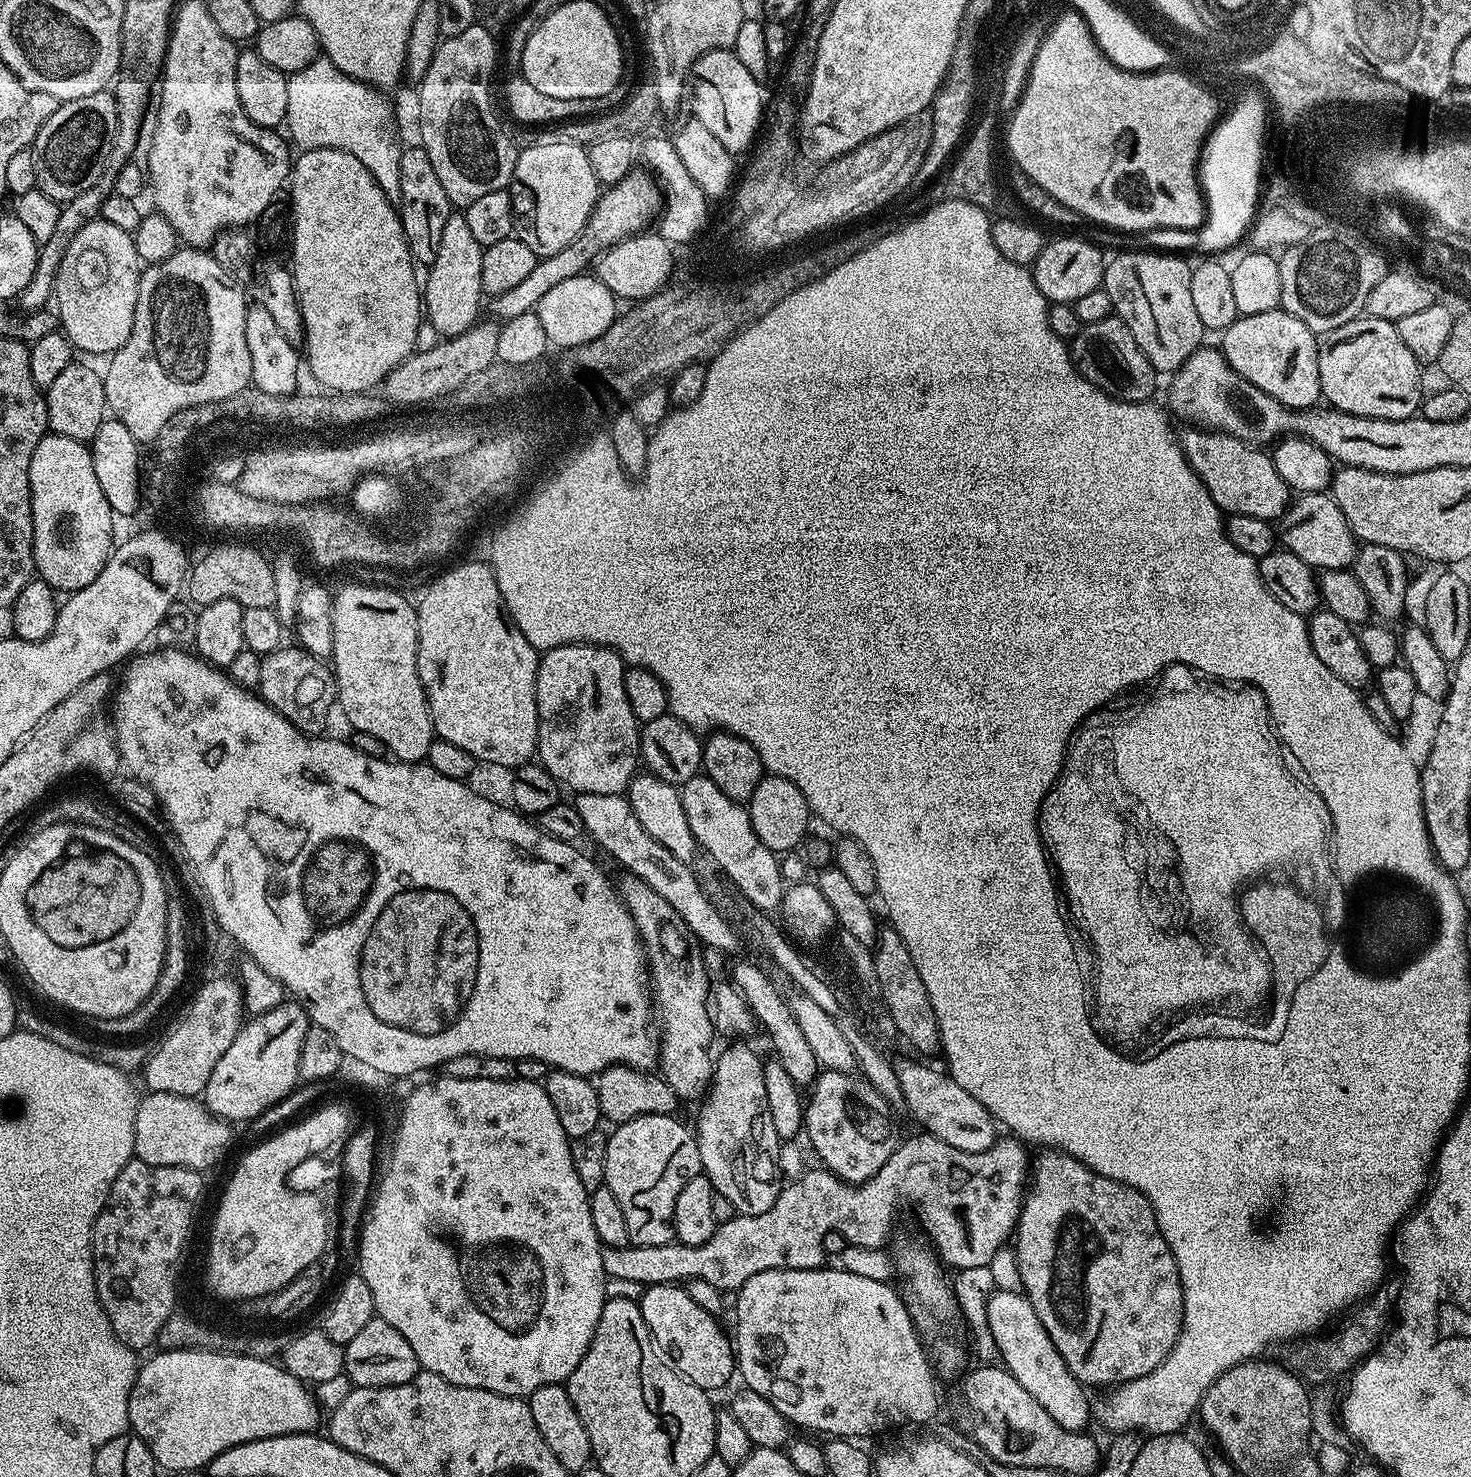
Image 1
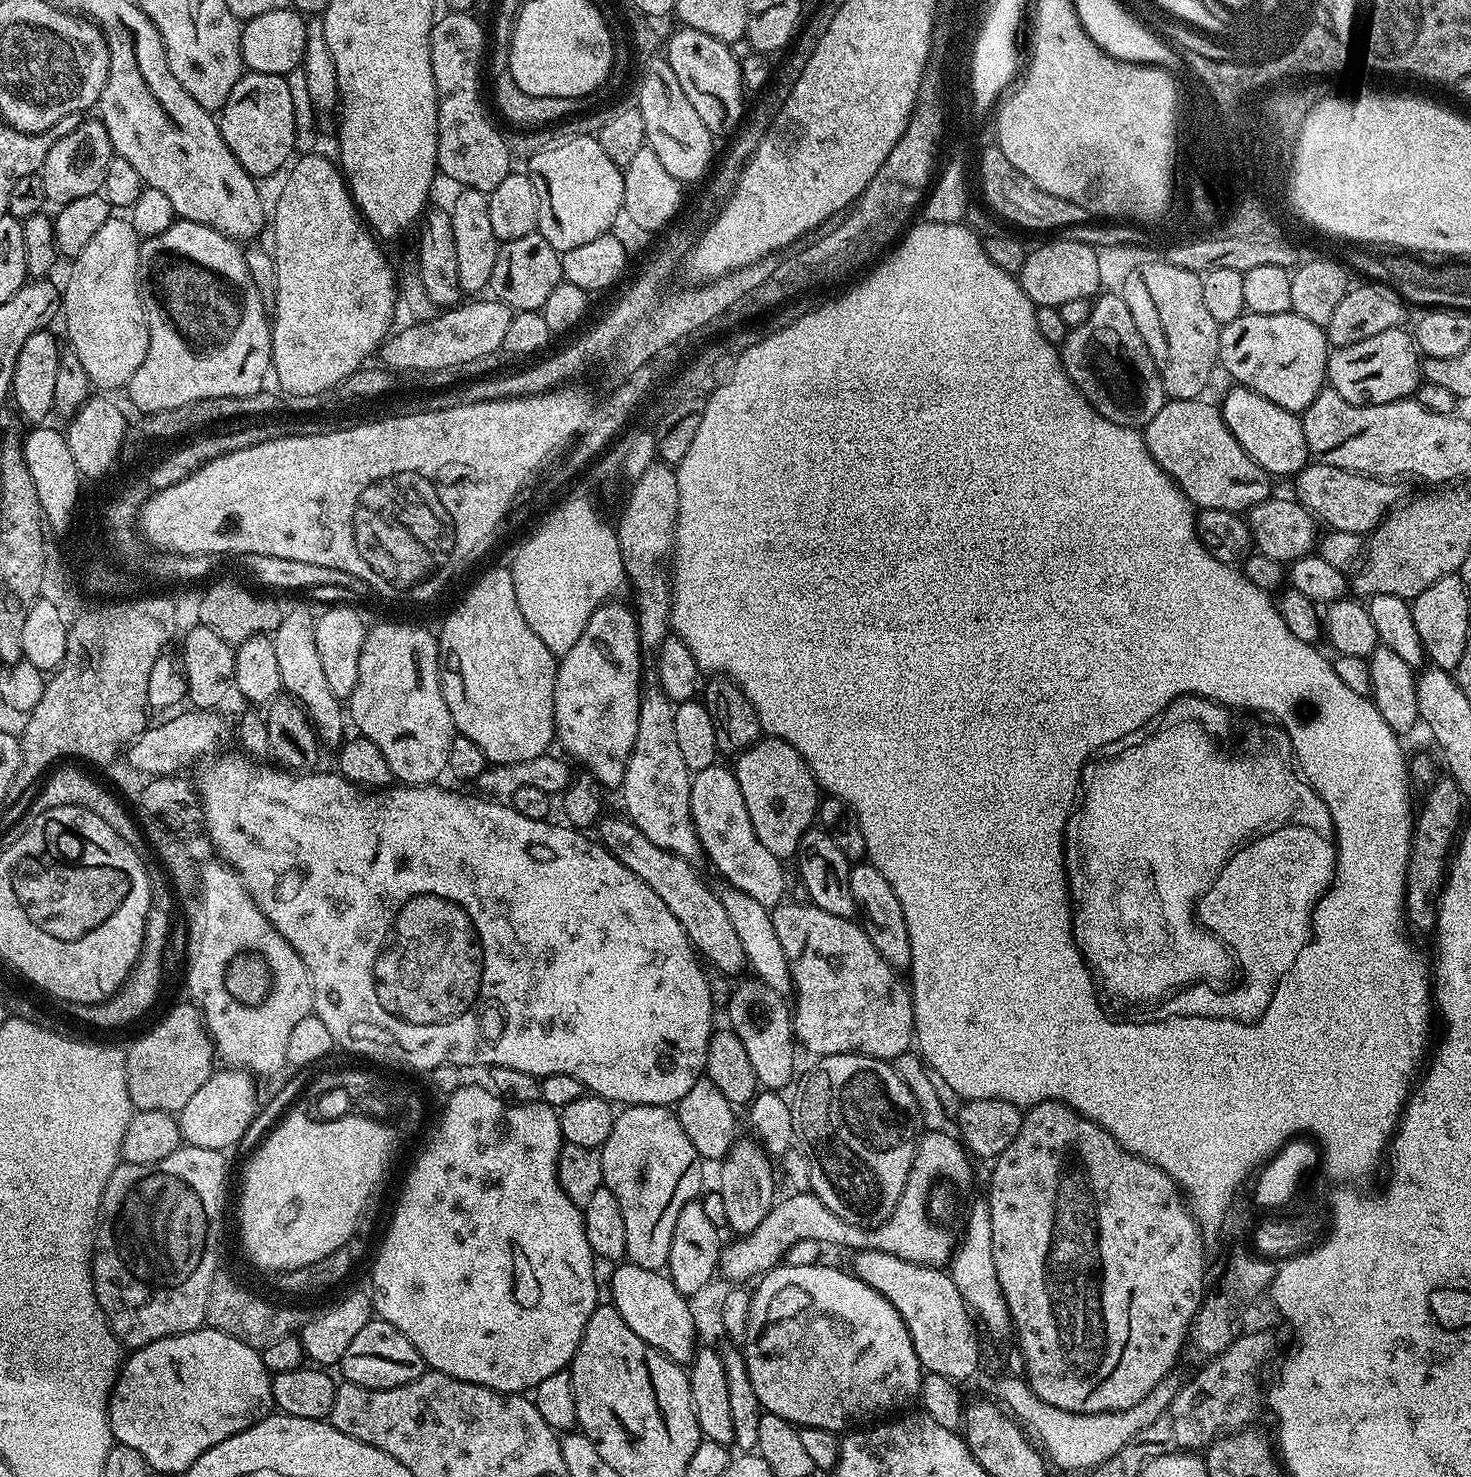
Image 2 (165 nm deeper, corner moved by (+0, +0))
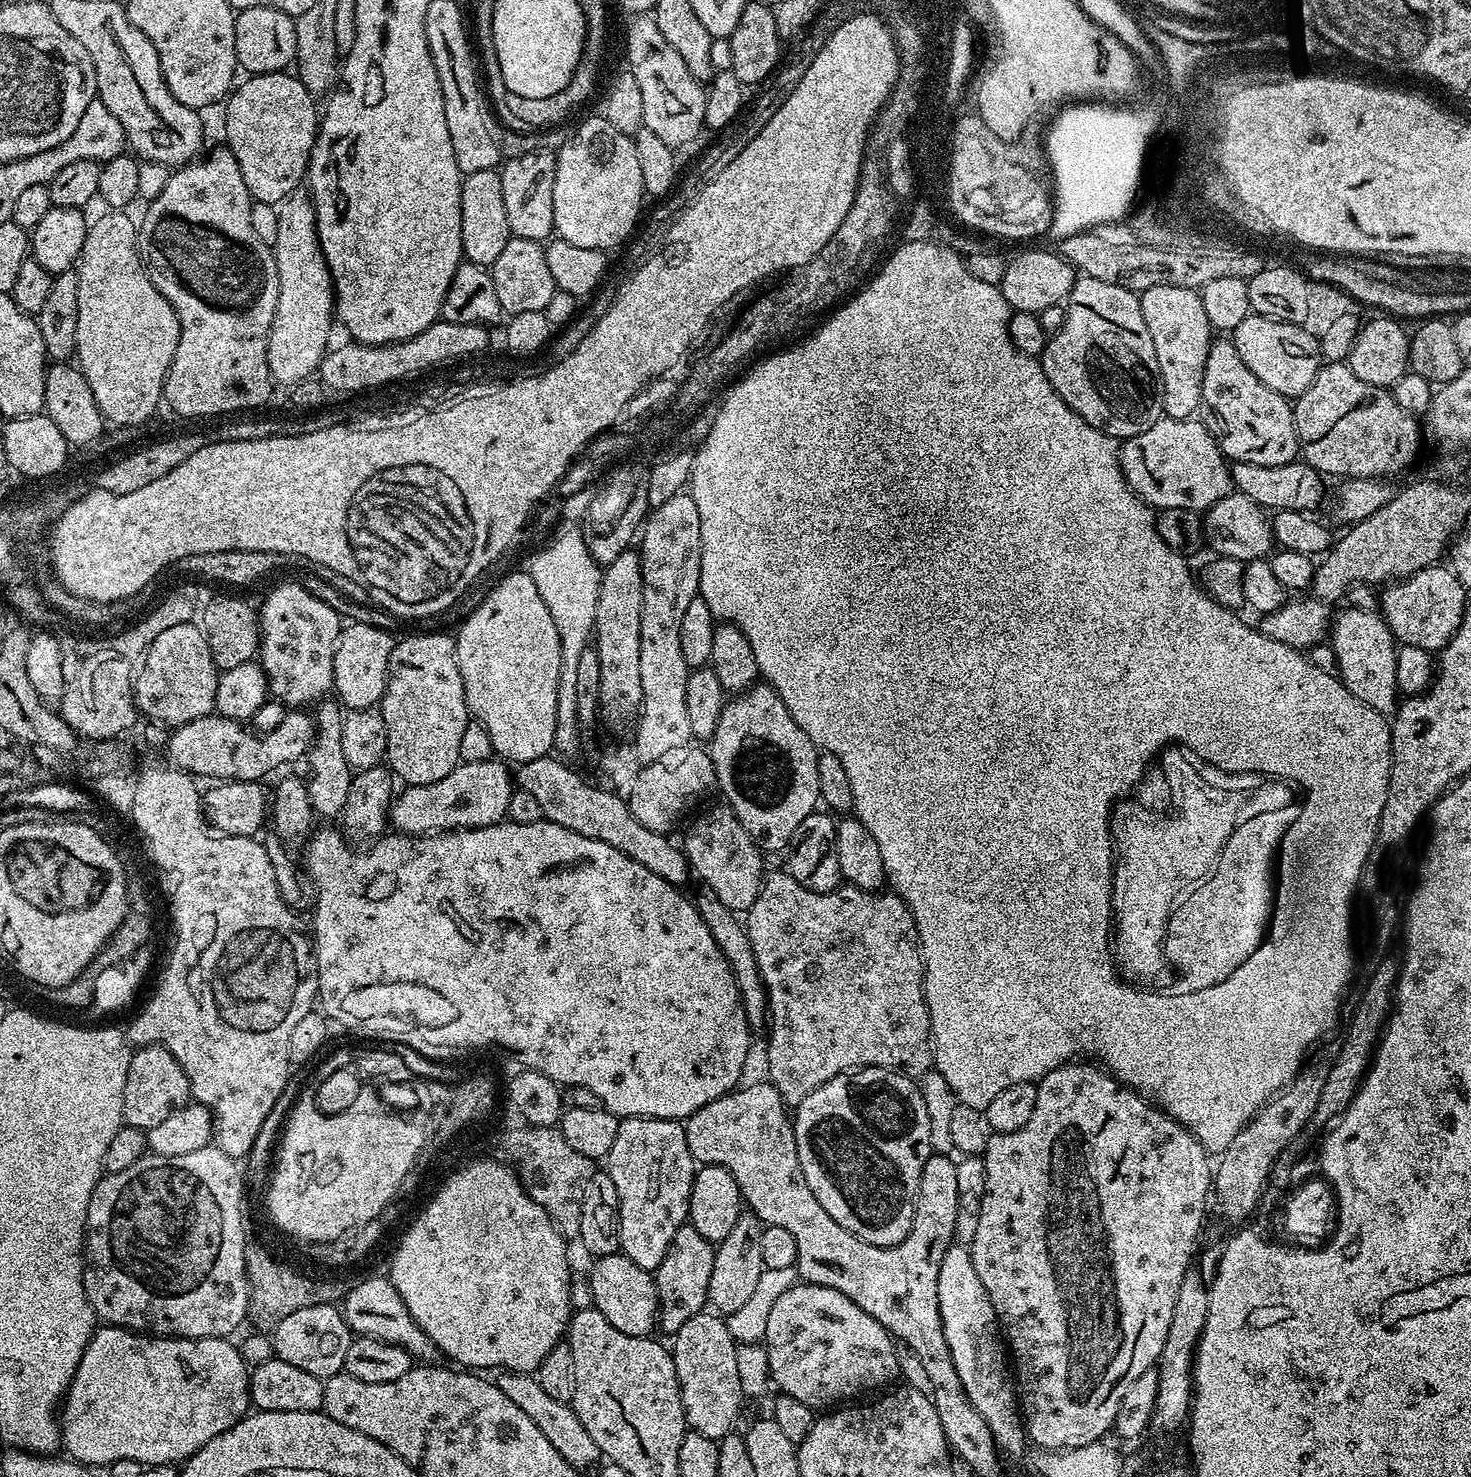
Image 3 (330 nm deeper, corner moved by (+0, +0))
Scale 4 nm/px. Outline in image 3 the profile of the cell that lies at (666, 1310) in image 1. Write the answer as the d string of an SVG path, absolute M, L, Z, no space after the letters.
M622 1254L601 1256L593 1264L596 1265L590 1268L588 1281L594 1294L594 1308L606 1317L610 1326L618 1326L622 1334L652 1336L658 1324L660 1310L655 1275L642 1270L642 1266L634 1266L634 1262L630 1262L630 1258Z

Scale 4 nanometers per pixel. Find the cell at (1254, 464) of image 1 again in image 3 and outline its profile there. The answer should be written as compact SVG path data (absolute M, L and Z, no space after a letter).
M1164 416L1158 422L1154 422L1150 430L1142 430L1142 434L1134 434L1130 439L1123 441L1118 451L1120 469L1133 494L1153 509L1181 508L1203 513L1210 506L1214 506L1218 498L1226 498L1226 494L1233 491L1229 461L1216 444L1216 439L1206 430L1204 421L1199 418L1175 420Z

